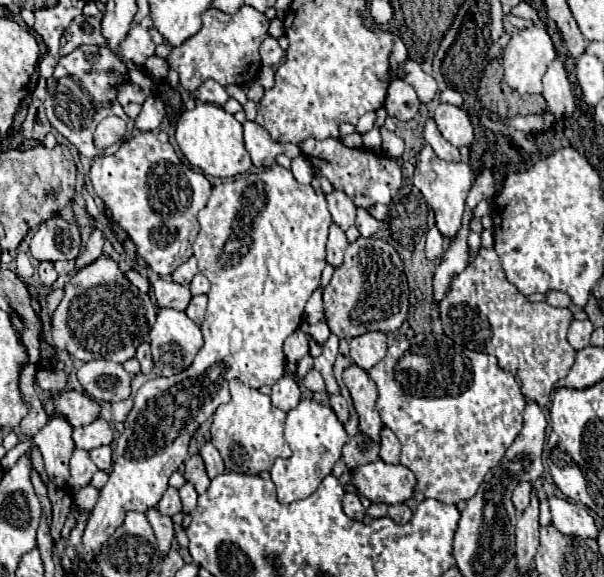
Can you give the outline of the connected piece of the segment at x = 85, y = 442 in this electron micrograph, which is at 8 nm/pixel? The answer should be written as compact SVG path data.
M102 418L94 420L88 426L74 428L74 432L72 432L72 440L74 440L76 448L82 448L82 450L92 450L92 448L104 446L104 444L110 444L112 438L114 438L112 436L112 428Z

